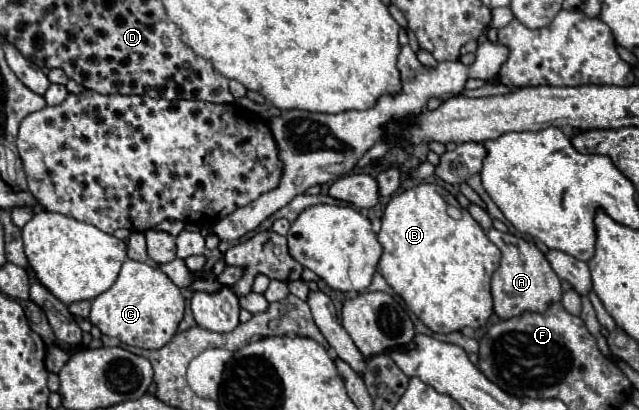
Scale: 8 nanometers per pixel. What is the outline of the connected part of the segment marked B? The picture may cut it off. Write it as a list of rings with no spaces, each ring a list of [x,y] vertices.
[[[422,183],[400,195],[394,195],[382,215],[382,229],[378,241],[384,247],[380,259],[380,273],[388,285],[404,299],[406,307],[434,333],[452,333],[464,327],[482,327],[492,315],[490,277],[500,263],[500,249],[486,237],[472,215],[462,209],[446,189]]]

